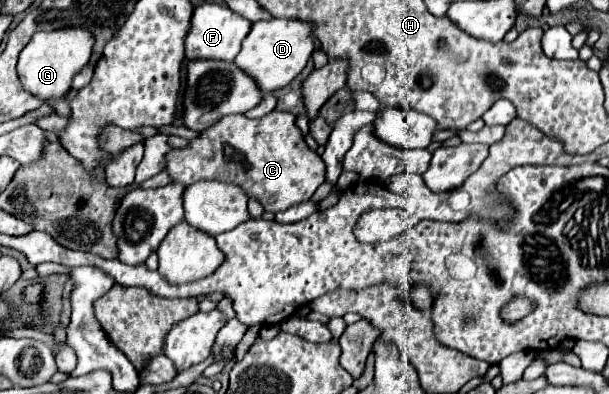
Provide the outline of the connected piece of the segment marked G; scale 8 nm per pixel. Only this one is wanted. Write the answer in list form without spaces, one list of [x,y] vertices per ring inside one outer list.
[[[69,27],[69,29],[57,29],[57,31],[39,31],[31,37],[31,41],[25,45],[25,49],[19,55],[17,73],[27,93],[41,97],[43,101],[51,97],[61,97],[71,89],[73,75],[89,63],[89,57],[93,53],[93,35],[87,29],[81,27]]]

